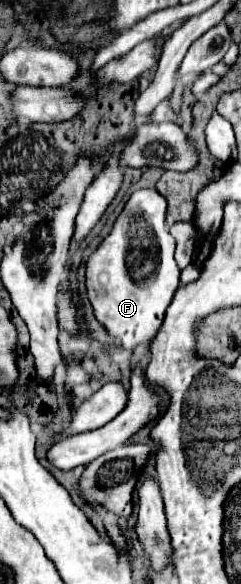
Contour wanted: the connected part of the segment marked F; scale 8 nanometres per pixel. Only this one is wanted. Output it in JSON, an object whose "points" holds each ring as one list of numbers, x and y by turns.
{"points":[[136,189,126,201,116,223,112,225,112,231,86,259,86,293,94,315,104,325,106,333,114,337,120,347,132,353,138,347,150,347,150,341,162,327,166,307,170,305,174,291,178,289,180,269,174,261,174,237,166,229,166,207,166,199,156,189]]}

